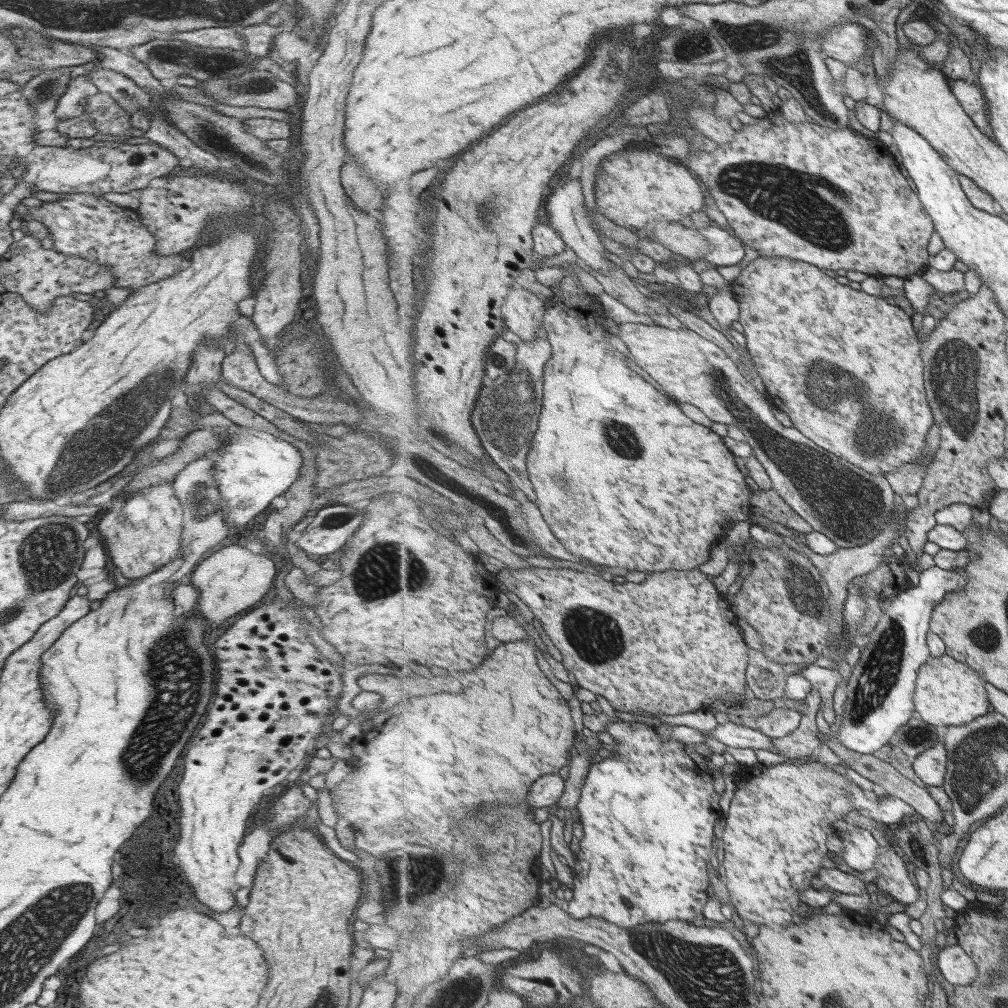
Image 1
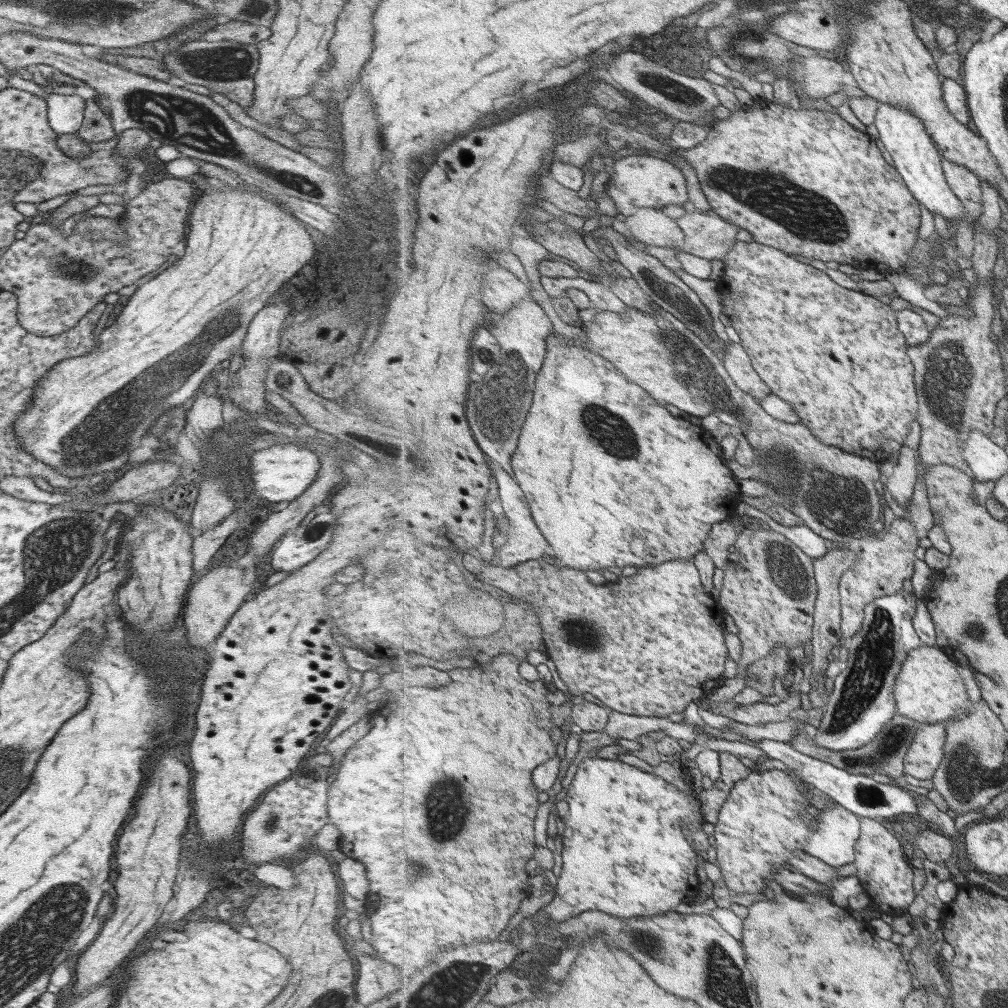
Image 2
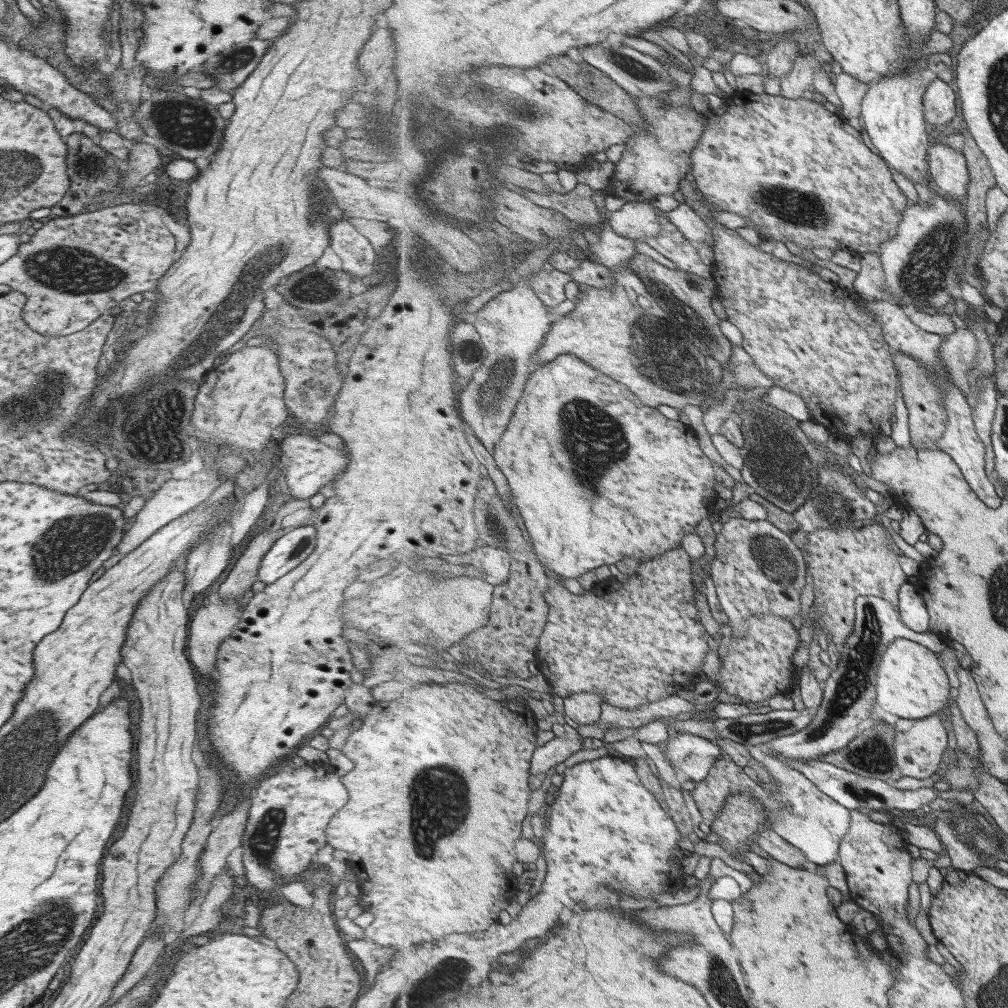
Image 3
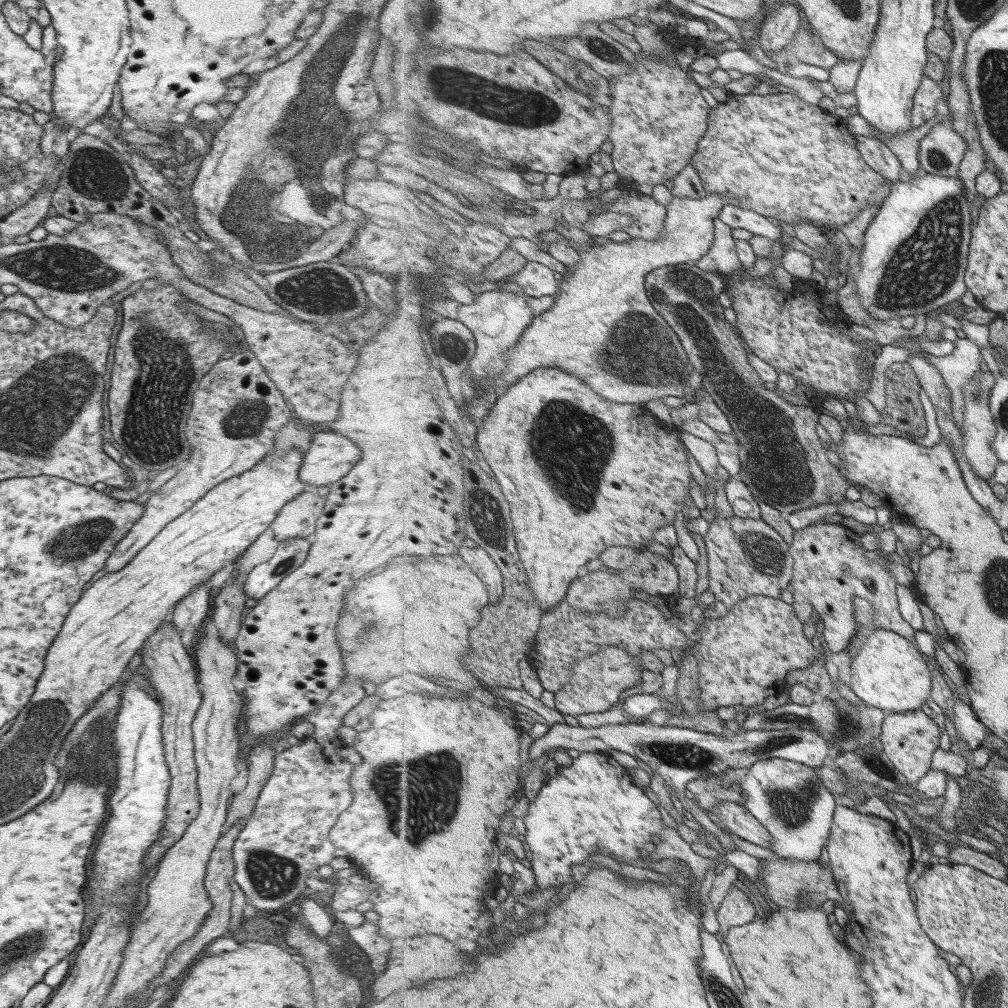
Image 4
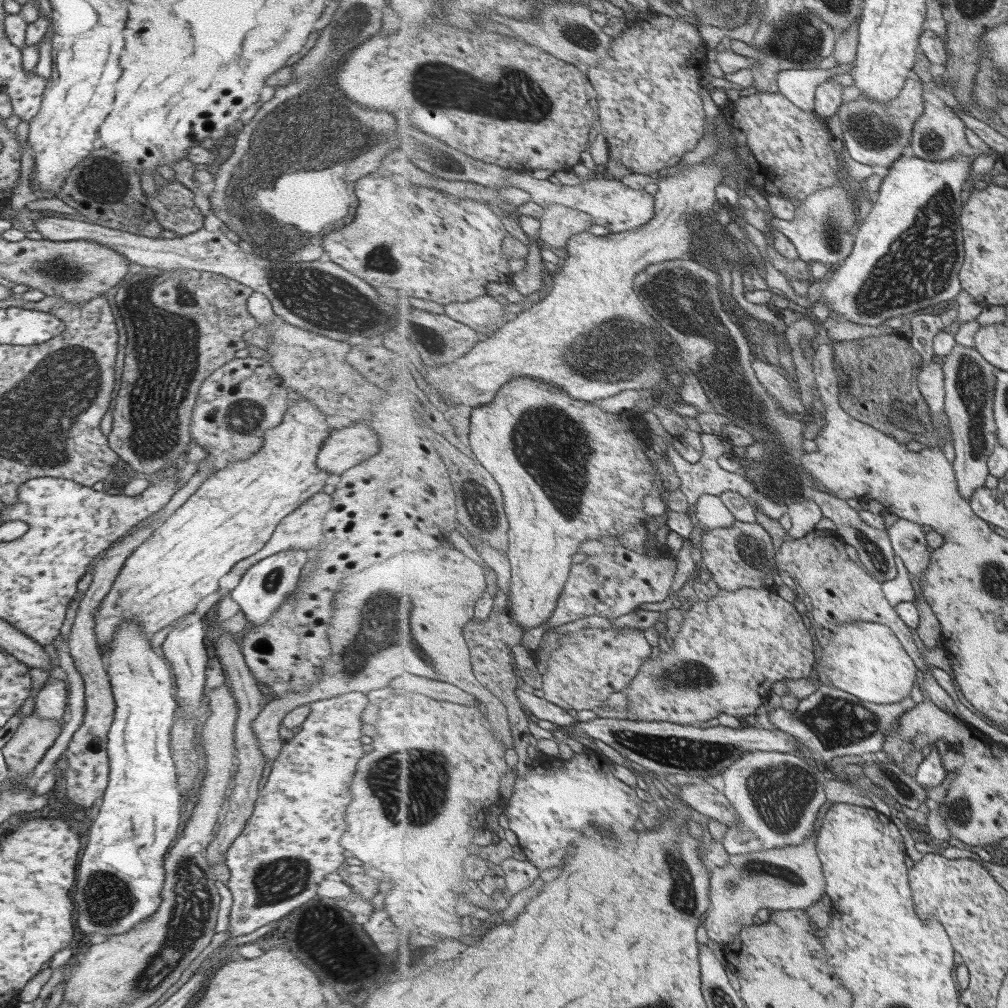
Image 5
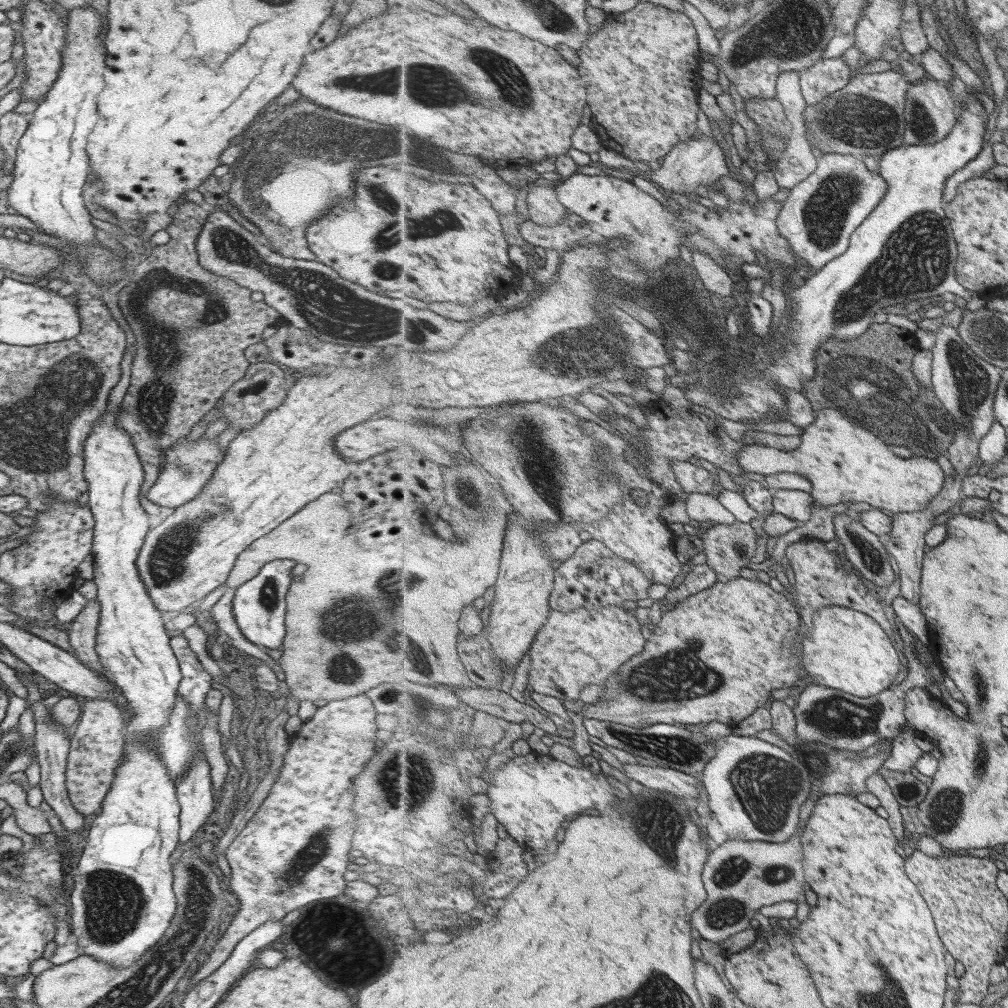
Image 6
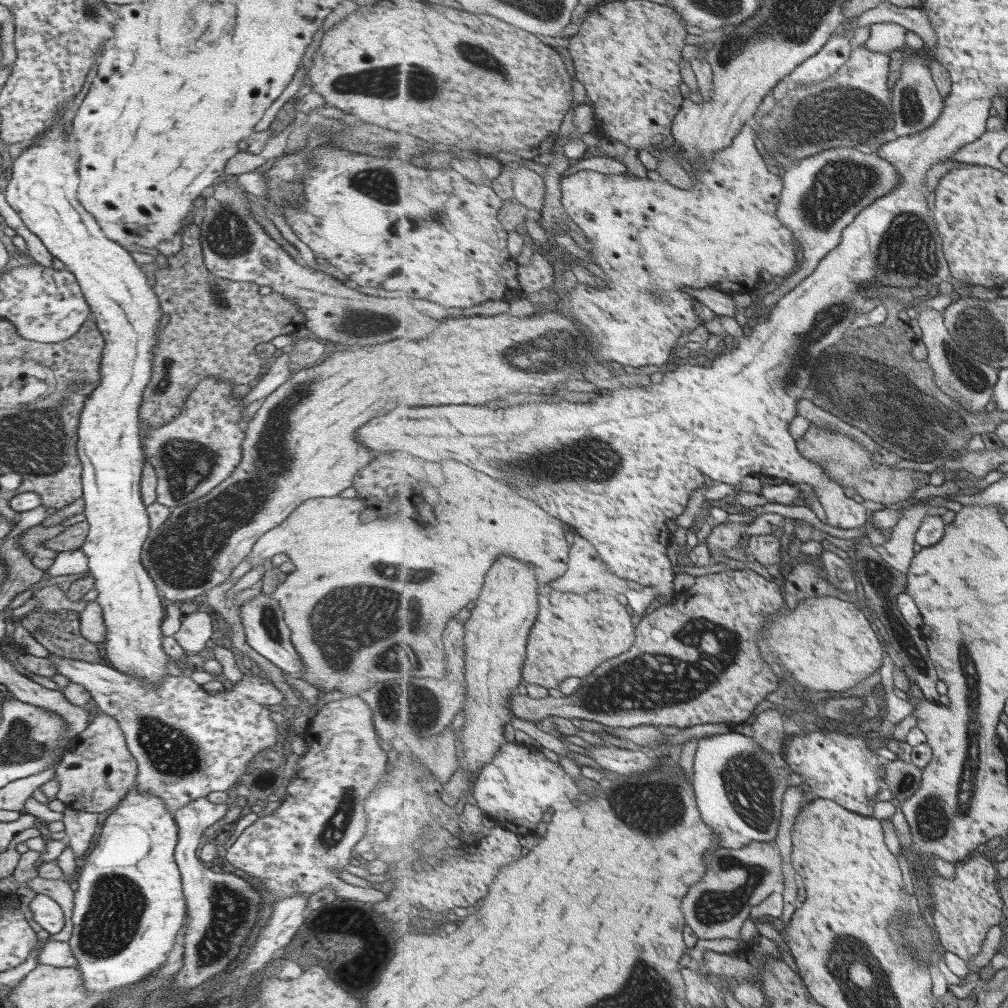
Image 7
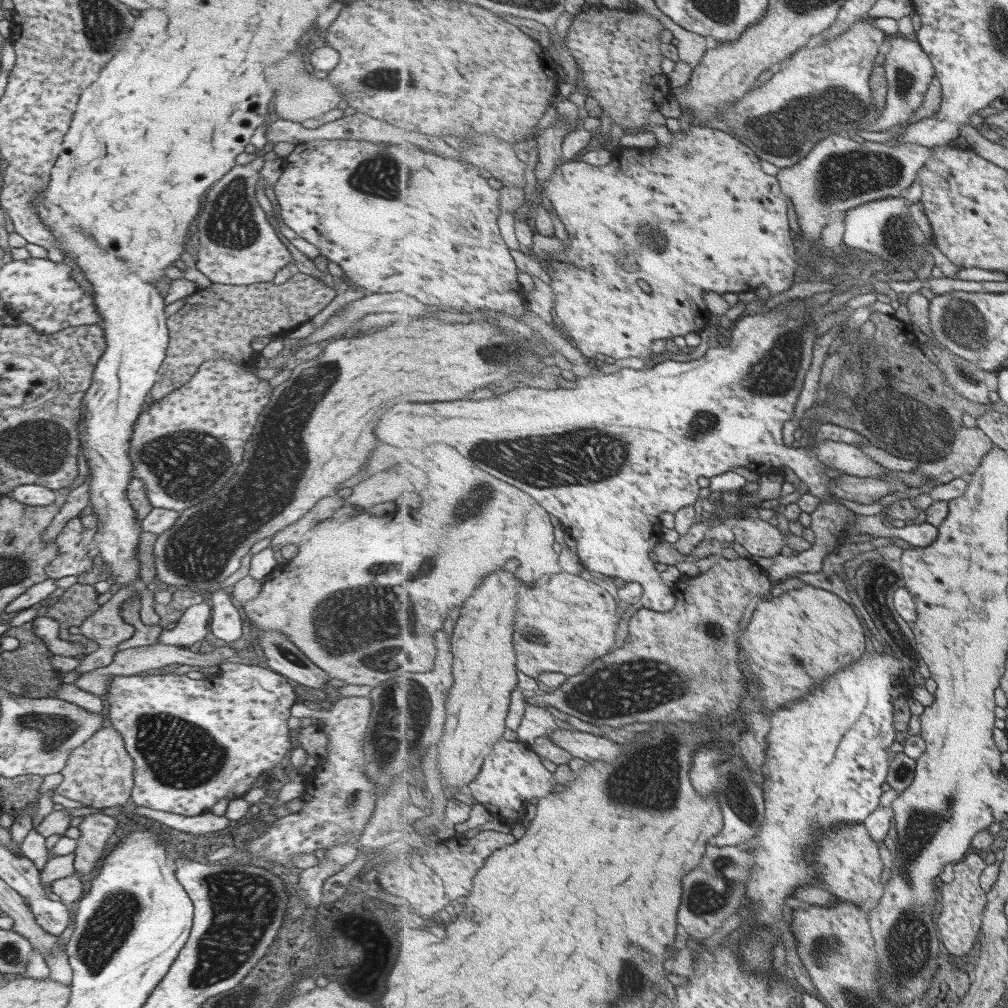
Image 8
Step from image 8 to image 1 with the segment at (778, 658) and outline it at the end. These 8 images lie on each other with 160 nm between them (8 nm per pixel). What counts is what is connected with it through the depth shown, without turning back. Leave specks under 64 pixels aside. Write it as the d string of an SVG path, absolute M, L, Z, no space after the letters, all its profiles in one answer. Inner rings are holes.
M951 656L931 657L919 671L915 693L916 712L928 724L949 727L967 725L991 712L988 682L974 669Z

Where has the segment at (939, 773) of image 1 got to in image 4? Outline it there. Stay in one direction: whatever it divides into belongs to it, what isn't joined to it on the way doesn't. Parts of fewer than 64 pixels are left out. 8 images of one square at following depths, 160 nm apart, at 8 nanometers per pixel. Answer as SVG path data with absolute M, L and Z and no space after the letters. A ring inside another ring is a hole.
M921 709L890 712L882 725L880 740L895 768L908 778L911 785L915 786L932 769L933 755L941 746L941 728Z

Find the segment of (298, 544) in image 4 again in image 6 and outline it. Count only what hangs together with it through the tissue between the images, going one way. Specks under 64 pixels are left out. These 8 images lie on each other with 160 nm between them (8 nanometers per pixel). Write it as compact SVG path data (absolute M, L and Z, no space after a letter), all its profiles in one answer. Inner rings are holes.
M277 559L265 563L258 568L257 574L244 584L235 589L231 612L234 622L249 642L261 649L282 650L282 638L286 634L285 616L285 593L292 583L291 568L296 562L291 559Z

